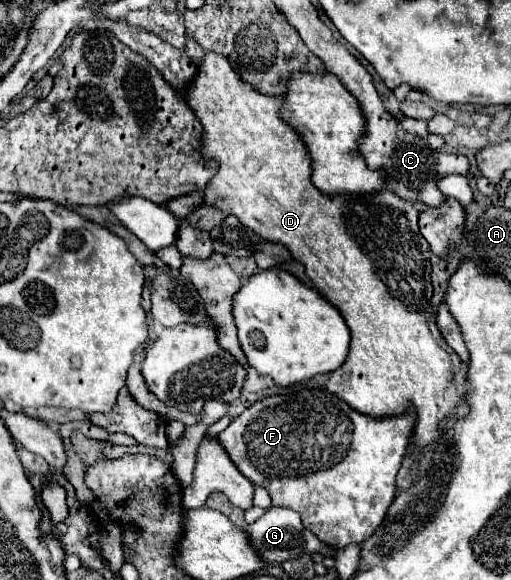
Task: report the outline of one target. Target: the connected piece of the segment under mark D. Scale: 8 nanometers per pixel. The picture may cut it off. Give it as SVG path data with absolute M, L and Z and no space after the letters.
M206 53L206 59L202 61L202 65L198 67L198 73L194 77L194 83L190 85L186 103L190 105L190 109L196 113L196 117L200 119L202 127L204 127L204 133L202 133L202 155L206 159L216 159L220 163L220 169L218 173L214 175L214 179L208 183L208 187L204 189L204 203L224 211L226 215L236 215L246 227L250 227L256 235L260 235L262 239L266 241L274 241L274 243L282 243L286 245L286 249L290 251L290 255L300 261L304 267L306 267L306 275L310 277L310 281L314 283L314 287L332 303L338 307L338 311L342 313L346 325L350 327L350 333L352 333L352 341L350 341L350 351L348 351L348 357L346 361L328 375L326 379L326 389L334 395L338 395L340 399L344 399L350 407L354 407L356 411L364 413L364 415L370 415L370 417L388 417L388 415L400 415L408 409L408 405L412 403L416 407L416 429L414 429L414 437L412 437L412 443L416 445L418 453L424 451L424 447L428 447L430 443L434 443L438 439L438 425L440 421L446 419L446 415L454 409L454 405L458 405L464 397L464 391L468 389L466 385L466 365L460 363L460 357L448 347L448 343L442 339L438 327L436 327L436 321L434 321L434 307L430 303L432 299L432 281L430 281L430 247L428 247L428 241L420 235L420 229L418 229L418 211L414 209L412 203L408 201L402 201L396 193L388 191L388 189L380 189L376 193L354 193L352 197L350 195L344 195L344 197L330 197L322 191L318 191L312 181L310 181L310 173L312 173L312 161L308 157L308 151L304 147L304 143L300 141L300 137L296 135L296 131L286 125L284 121L280 121L280 107L282 107L282 97L268 97L268 95L262 95L258 93L254 87L250 87L248 83L244 83L234 71L232 67L228 65L228 61L218 55L218 53Z

